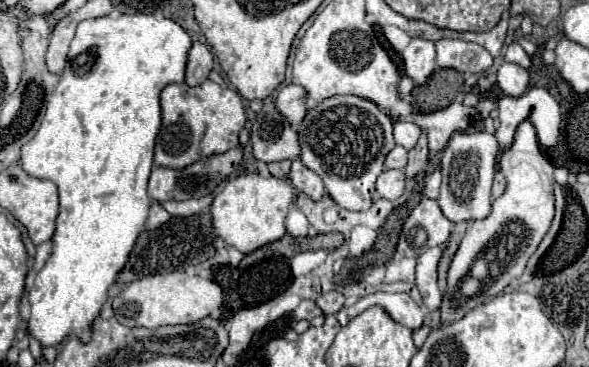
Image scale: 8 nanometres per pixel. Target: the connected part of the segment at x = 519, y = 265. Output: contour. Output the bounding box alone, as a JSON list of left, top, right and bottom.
[440,122,554,326]

